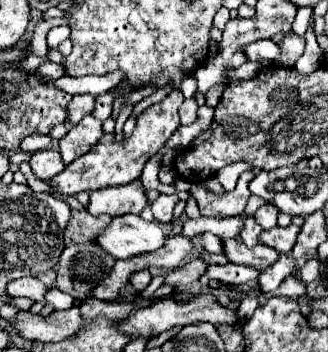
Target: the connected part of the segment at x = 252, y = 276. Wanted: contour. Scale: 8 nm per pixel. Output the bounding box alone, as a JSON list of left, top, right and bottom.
[199,264,259,286]

